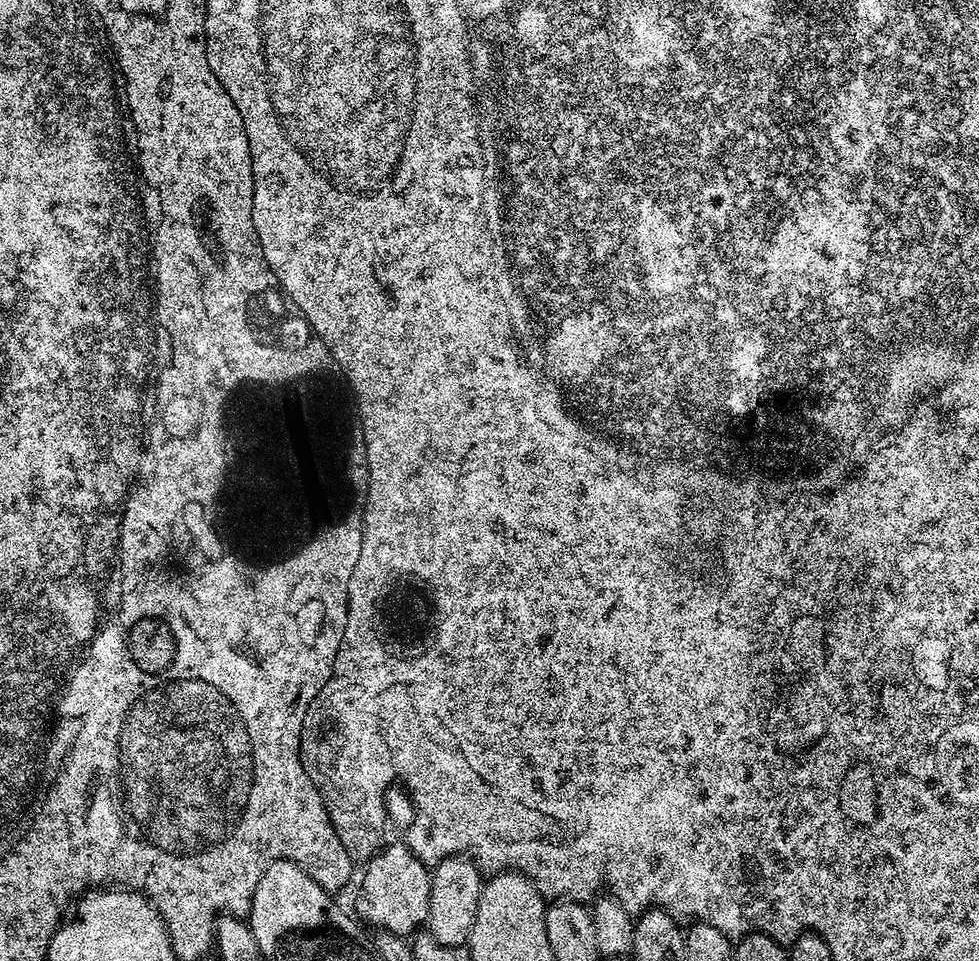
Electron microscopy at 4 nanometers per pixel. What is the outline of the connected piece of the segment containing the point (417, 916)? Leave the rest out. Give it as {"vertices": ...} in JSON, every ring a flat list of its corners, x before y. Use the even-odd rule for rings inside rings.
{"vertices":[[407,843,392,844,389,848,388,845,381,847,363,868,364,877,360,880,360,893,356,896,355,915,365,925,373,924,373,929,402,937,407,937,421,926,427,925,432,874,429,865,423,864,408,849]]}

